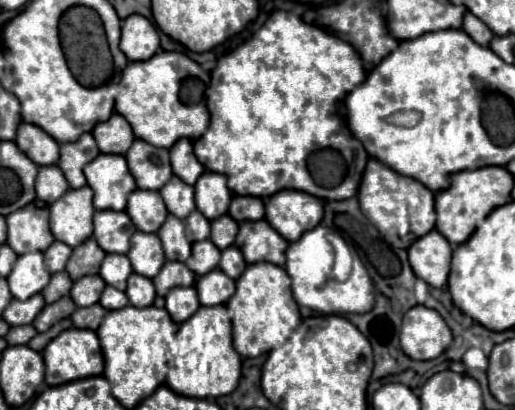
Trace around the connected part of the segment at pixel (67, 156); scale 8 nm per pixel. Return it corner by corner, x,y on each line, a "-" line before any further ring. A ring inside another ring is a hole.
82,134
82,138
78,138
76,142
68,142
68,144
60,144
60,160
58,166
64,172
70,188
82,188
86,186
86,178
82,168
94,160
100,154
92,134

